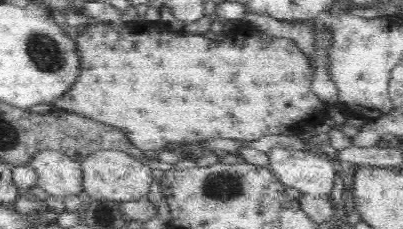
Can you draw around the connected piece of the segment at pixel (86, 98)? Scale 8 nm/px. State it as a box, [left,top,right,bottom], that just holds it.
[53,22,325,151]

